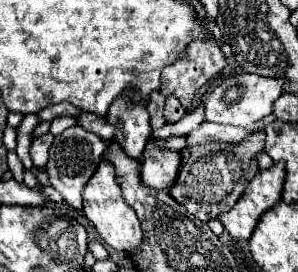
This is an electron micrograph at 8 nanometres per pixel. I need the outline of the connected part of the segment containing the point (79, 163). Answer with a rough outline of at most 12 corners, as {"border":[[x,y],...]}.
{"border":[[81,127],[57,135],[45,171],[77,211],[105,141]]}

